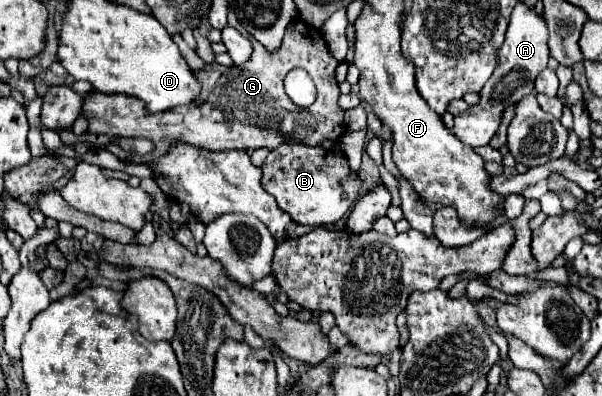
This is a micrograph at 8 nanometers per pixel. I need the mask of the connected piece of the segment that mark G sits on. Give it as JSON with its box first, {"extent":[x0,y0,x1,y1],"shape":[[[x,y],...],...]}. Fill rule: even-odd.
{"extent":[83,21,345,159],"shape":[[[293,21],[289,23],[289,29],[285,29],[283,43],[279,49],[275,49],[275,53],[269,53],[261,43],[253,43],[253,57],[245,65],[223,67],[211,63],[203,71],[197,71],[195,75],[203,85],[197,105],[149,115],[145,111],[145,103],[141,103],[137,97],[105,95],[99,91],[87,93],[83,97],[83,115],[89,121],[87,133],[99,133],[107,137],[145,137],[155,143],[155,151],[151,153],[153,159],[159,159],[175,143],[185,143],[207,151],[253,151],[259,147],[275,149],[283,143],[321,145],[323,139],[337,141],[345,133],[343,111],[337,105],[337,65],[339,61],[329,53],[321,31],[305,25],[305,21]],[[293,67],[303,67],[315,81],[317,101],[309,109],[293,105],[283,89],[283,77]]]}

